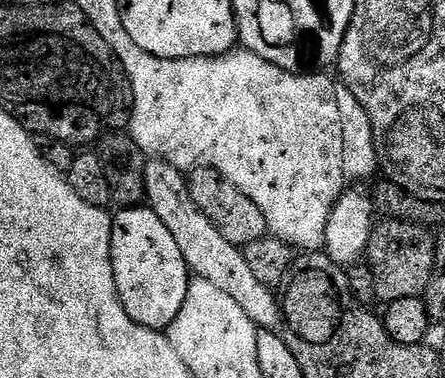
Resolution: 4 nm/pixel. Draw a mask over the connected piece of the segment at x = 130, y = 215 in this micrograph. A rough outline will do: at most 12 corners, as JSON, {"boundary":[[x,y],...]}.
{"boundary":[[146,205],[109,222],[125,312],[163,332],[185,304],[181,248]]}

